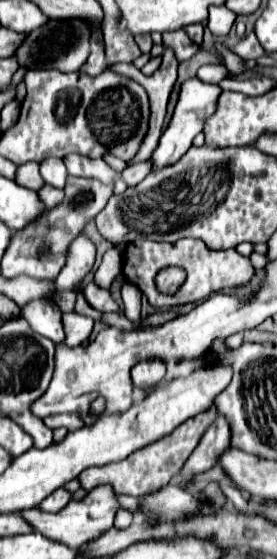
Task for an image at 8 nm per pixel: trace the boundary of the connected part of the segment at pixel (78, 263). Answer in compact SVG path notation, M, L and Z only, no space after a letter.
M78 235L70 243L66 265L62 267L62 271L56 279L56 287L62 291L70 291L92 269L94 255L96 255L96 249L94 249L92 241L88 241L86 235Z

